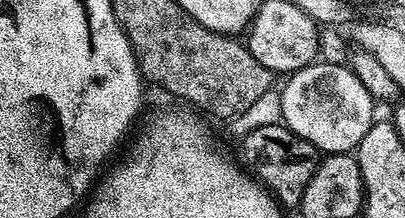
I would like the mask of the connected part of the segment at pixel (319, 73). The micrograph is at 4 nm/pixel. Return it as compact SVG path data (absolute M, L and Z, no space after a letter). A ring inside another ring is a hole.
M315 62L299 72L289 73L285 80L281 123L300 134L300 138L312 142L319 153L353 153L376 119L376 102L354 71L346 64Z

